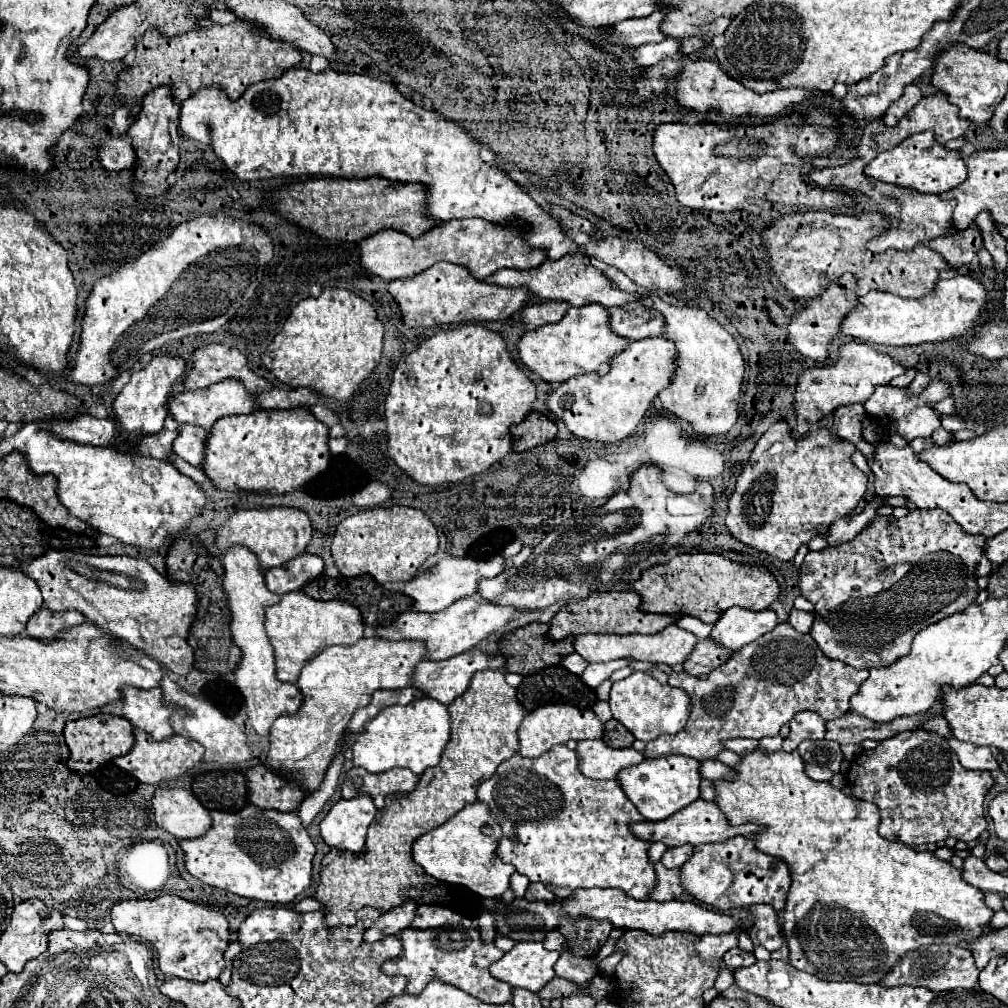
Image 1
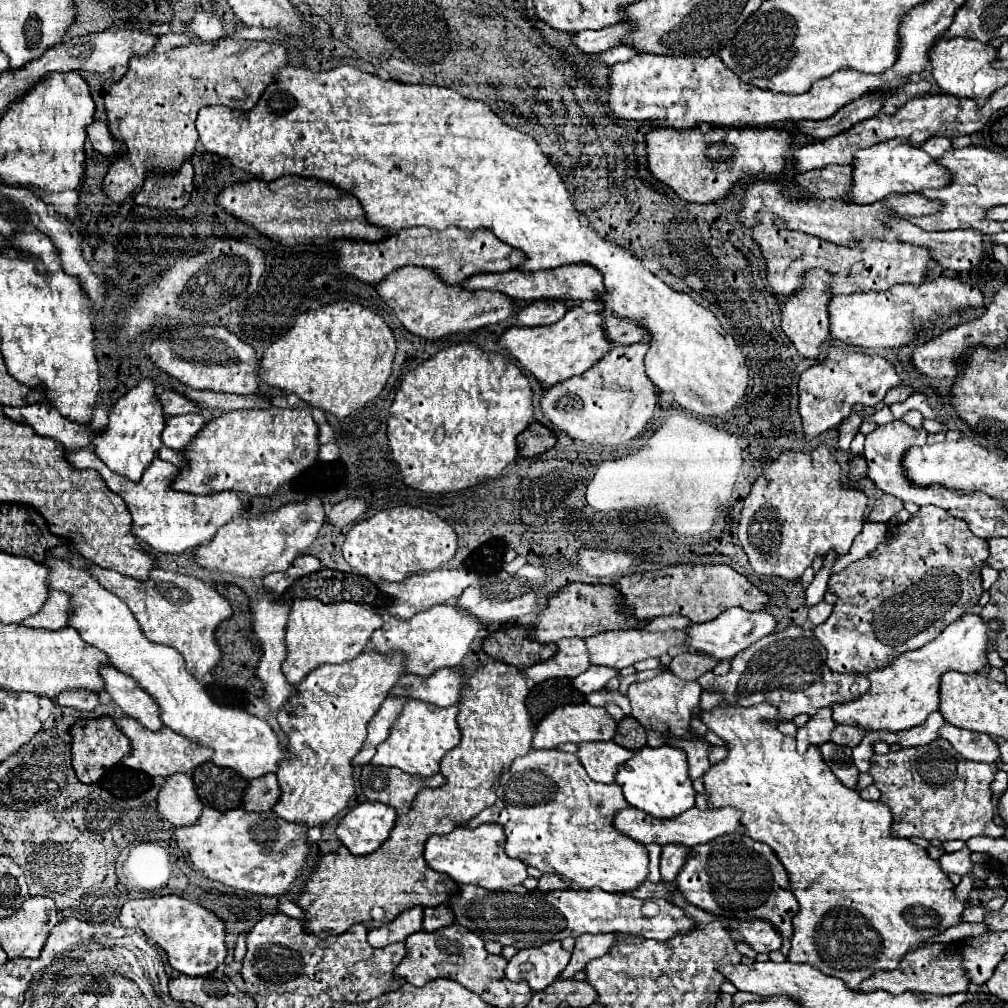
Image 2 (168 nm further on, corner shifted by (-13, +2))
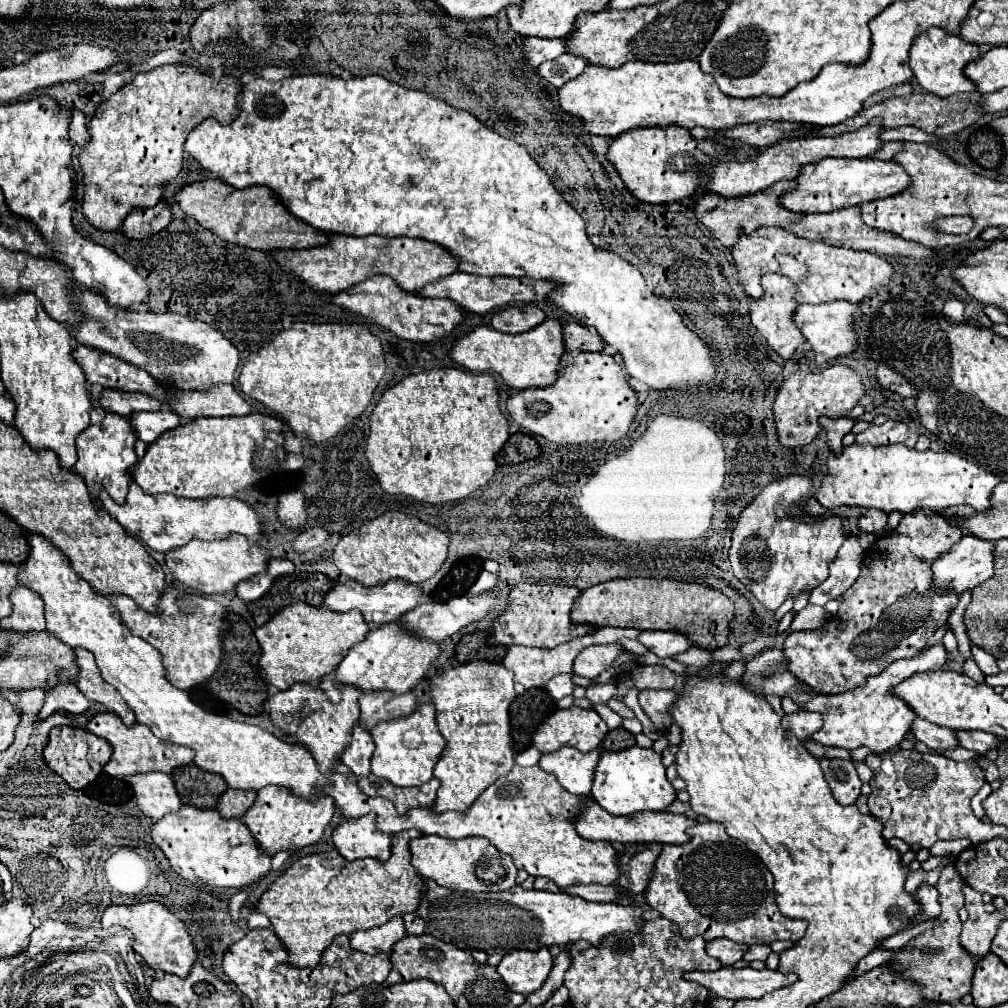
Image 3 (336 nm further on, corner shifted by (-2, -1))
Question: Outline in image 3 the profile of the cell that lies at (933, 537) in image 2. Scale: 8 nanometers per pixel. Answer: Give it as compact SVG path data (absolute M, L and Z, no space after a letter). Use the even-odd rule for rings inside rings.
M919 509L919 513L905 513L897 529L883 537L877 537L871 549L865 551L861 575L841 595L837 615L829 617L819 629L795 631L785 639L783 647L789 661L789 671L807 683L813 691L835 695L863 685L867 677L881 673L895 659L915 657L933 637L933 633L947 623L949 615L959 603L959 595L955 591L935 593L935 589L931 589L931 561L947 553L947 549L951 549L951 545L955 545L961 537L963 533L959 527L949 525L941 515L933 511Z

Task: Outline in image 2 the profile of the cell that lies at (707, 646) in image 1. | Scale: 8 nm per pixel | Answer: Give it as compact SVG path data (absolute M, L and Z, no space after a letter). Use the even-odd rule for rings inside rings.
M690 652L690 654L680 654L672 658L672 662L668 664L668 670L682 680L698 680L704 672L712 670L716 664L718 664L716 658L710 658L700 652Z

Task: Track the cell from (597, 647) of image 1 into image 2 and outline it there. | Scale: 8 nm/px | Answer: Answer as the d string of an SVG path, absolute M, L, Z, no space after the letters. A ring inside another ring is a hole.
M626 630L626 632L600 632L590 638L586 638L586 646L590 652L590 664L594 666L610 666L616 670L622 670L626 666L632 666L638 660L644 658L660 658L668 652L670 646L684 646L686 634L682 630L670 630L670 632L646 632L646 630Z

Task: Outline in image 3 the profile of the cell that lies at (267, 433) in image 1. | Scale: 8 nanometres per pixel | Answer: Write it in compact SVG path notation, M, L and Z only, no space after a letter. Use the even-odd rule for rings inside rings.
M249 413L243 417L201 417L163 433L163 437L159 437L147 449L145 457L137 461L137 465L131 469L131 475L135 483L149 495L171 493L189 499L209 499L221 495L235 495L243 489L261 483L283 465L285 455L287 451L285 451L283 423L275 417L263 413Z

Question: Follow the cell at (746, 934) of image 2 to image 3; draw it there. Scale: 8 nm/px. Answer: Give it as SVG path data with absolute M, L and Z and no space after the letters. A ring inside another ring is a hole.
M719 937L719 939L707 943L707 953L711 957L719 959L723 965L733 965L735 961L739 961L747 949L749 949L749 945L735 943L735 941L725 939L725 937Z

